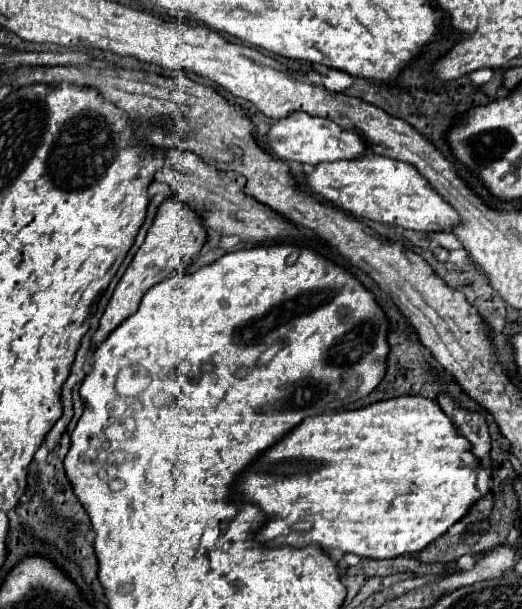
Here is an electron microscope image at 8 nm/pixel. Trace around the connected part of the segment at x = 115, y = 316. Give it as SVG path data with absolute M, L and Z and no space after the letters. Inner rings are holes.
M169 196L159 212L157 212L157 218L153 222L153 226L149 228L147 232L147 238L145 242L141 244L139 252L135 254L133 262L129 264L129 268L125 270L123 278L119 280L107 308L105 308L105 314L101 316L101 322L99 322L99 328L95 330L93 338L91 338L91 350L95 350L109 334L113 328L117 328L125 318L129 318L131 314L137 312L139 308L139 302L143 298L143 294L155 286L157 282L169 278L175 270L185 270L189 260L203 248L205 244L205 226L201 224L201 218L199 218L199 212L181 204L175 196Z

